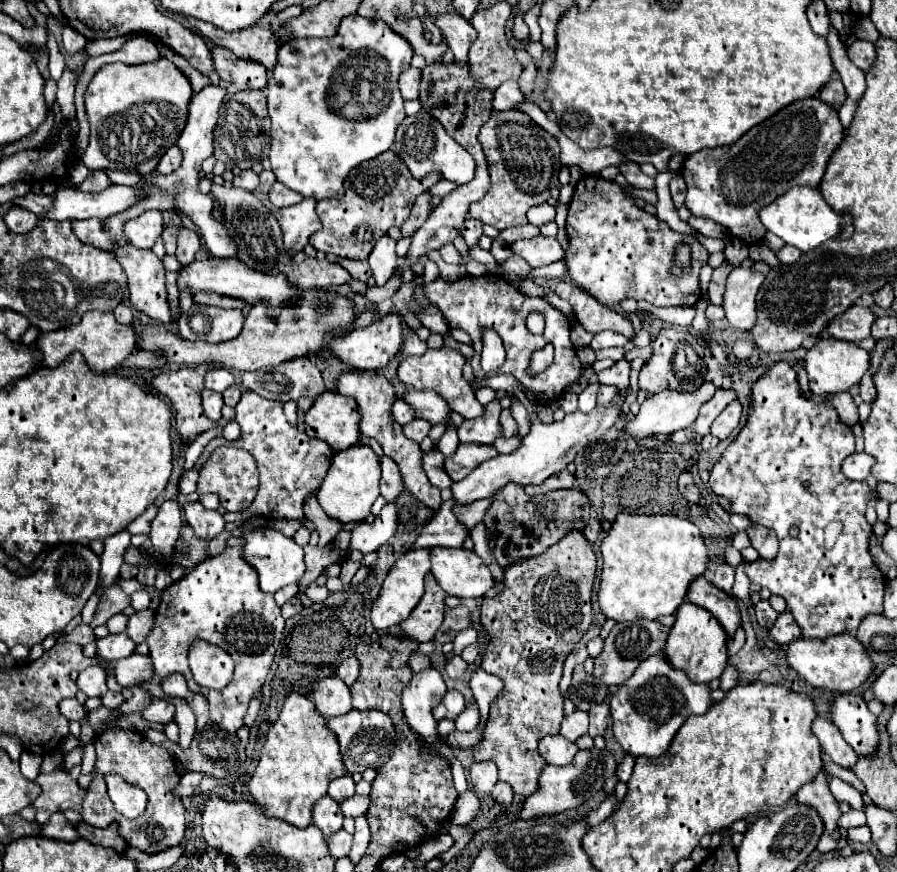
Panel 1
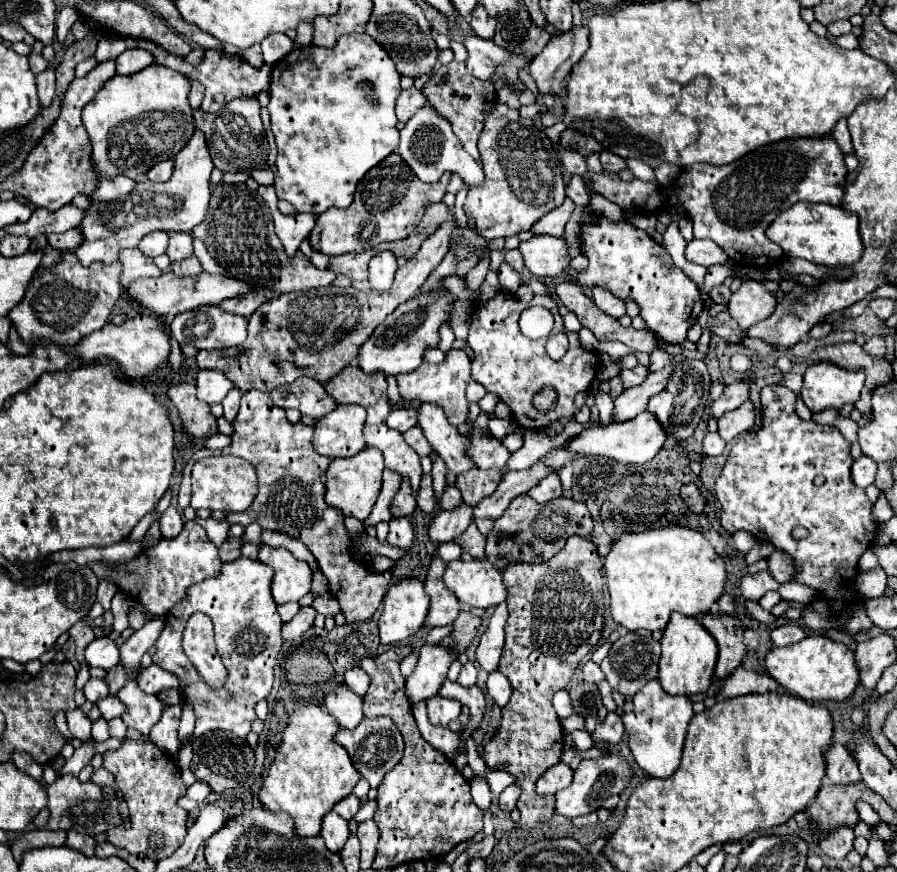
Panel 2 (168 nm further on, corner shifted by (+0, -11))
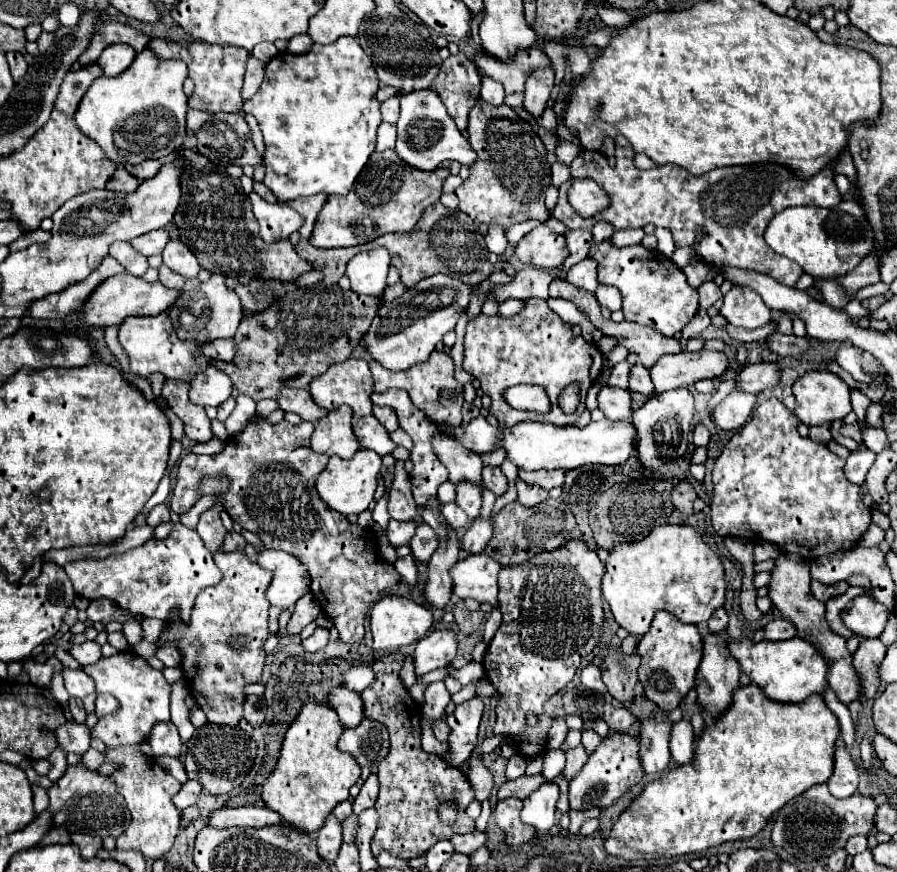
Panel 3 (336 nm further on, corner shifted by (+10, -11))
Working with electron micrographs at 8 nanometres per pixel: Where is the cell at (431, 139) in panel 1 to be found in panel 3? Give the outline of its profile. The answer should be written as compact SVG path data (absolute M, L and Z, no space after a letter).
M418 90L400 96L400 118L398 118L398 138L396 152L398 156L418 170L436 170L436 166L444 160L456 160L460 164L472 166L476 154L466 140L466 136L456 130L458 126L448 116L446 106L438 98L434 90Z

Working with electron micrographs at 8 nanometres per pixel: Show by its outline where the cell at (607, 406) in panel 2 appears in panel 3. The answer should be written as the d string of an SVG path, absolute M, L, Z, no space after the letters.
M604 386L598 394L598 408L606 414L610 420L620 420L626 422L632 418L632 392L626 388L616 388L616 386Z

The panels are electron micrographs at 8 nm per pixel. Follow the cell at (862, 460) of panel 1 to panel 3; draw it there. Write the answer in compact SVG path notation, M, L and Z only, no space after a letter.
M860 450L860 452L852 452L846 458L846 466L844 466L844 474L852 484L862 486L866 480L866 474L870 470L870 466L874 464L876 454L872 450Z

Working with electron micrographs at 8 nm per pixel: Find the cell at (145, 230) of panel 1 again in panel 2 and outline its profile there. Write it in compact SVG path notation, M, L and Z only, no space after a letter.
M152 232L152 234L146 234L140 244L138 244L138 250L150 258L154 256L160 256L166 252L166 246L168 246L168 234L166 232Z

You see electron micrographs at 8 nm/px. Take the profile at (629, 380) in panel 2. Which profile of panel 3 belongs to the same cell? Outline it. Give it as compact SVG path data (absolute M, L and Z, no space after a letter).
M636 364L630 370L630 390L638 392L638 394L644 394L648 398L652 398L656 394L652 378L650 378L650 372L642 364Z

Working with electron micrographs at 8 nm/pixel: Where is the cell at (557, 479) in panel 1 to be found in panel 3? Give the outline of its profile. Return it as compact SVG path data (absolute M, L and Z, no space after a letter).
M520 478L516 480L516 490L518 490L518 502L522 506L526 506L526 508L532 508L538 502L542 502L542 500L548 498L548 492L546 490L542 490L536 484L528 484L528 482L520 480Z

